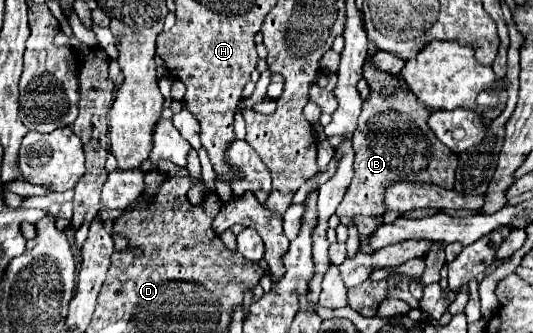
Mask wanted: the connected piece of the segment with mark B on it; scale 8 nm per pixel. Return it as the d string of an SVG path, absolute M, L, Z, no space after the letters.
M369 41L367 59L363 65L363 77L371 87L371 97L363 103L363 111L359 115L359 125L353 133L353 149L355 149L355 175L353 181L337 207L337 217L343 225L355 225L361 241L361 253L373 253L369 245L369 237L377 227L383 225L385 215L385 189L397 181L409 183L435 183L443 189L453 189L455 185L455 169L457 155L439 143L435 133L427 127L427 117L431 111L421 105L403 81L397 77L377 69L371 63L371 57L379 51L379 47Z

